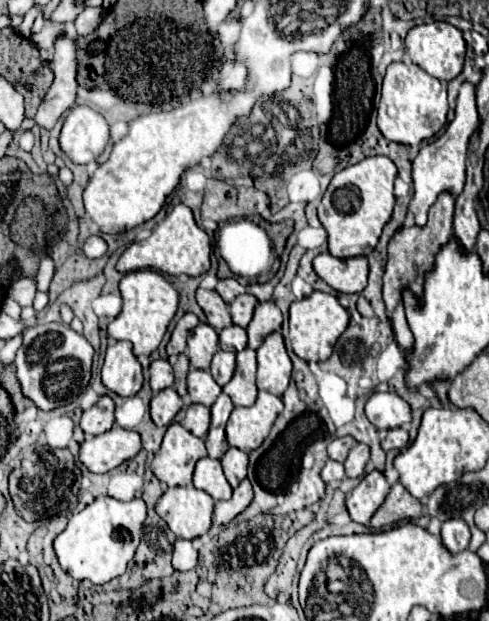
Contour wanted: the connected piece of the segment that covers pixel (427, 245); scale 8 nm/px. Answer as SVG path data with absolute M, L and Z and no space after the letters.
M444 192L434 208L430 208L430 216L428 216L428 224L426 228L418 228L418 226L410 226L410 228L400 228L394 238L388 244L388 264L386 264L386 272L384 272L384 304L386 310L390 314L390 322L392 322L392 330L394 336L400 344L400 348L408 354L412 350L414 344L414 336L408 328L406 316L404 316L404 302L402 302L402 292L406 288L410 288L414 292L414 296L422 296L424 292L424 276L426 272L430 272L434 268L434 256L440 252L440 248L450 240L452 236L452 216L454 216L454 196L450 196L448 192Z

